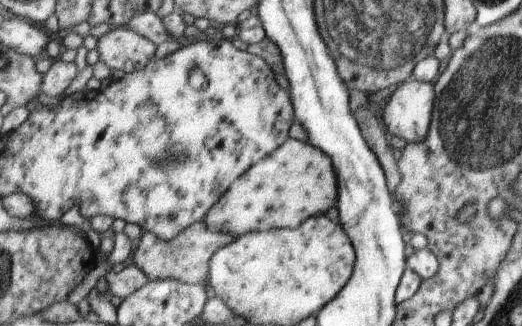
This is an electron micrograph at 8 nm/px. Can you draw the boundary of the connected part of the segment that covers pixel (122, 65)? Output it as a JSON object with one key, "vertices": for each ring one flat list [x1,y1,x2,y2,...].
{"vertices":[[114,28,98,39,96,50,110,70,126,72,139,71,154,59,157,46,151,41,136,34,129,28]]}

